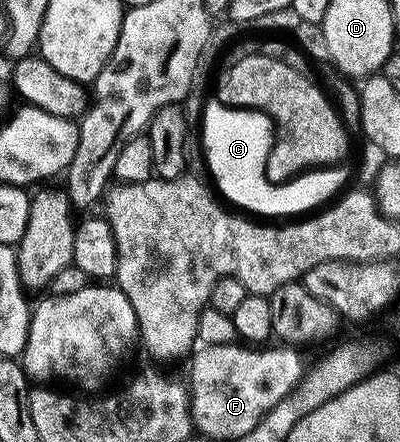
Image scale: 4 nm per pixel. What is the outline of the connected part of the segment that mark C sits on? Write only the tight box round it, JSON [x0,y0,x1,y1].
[201,100,351,218]

